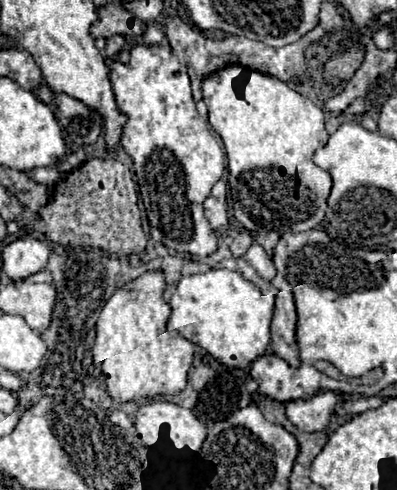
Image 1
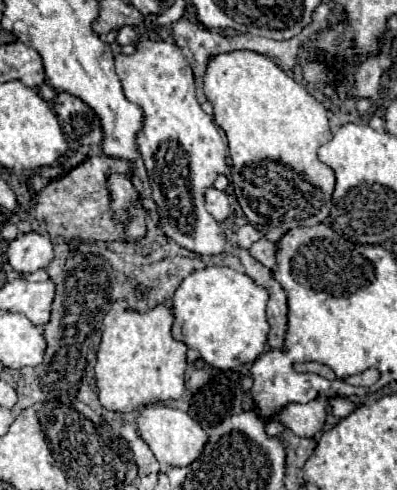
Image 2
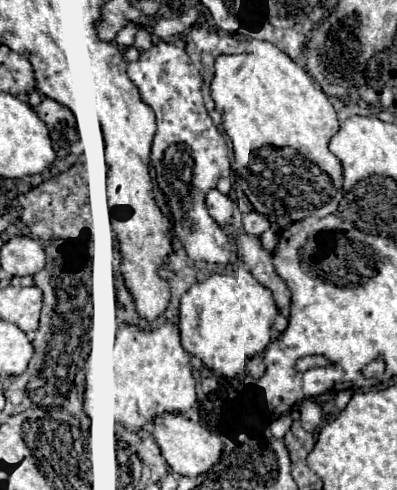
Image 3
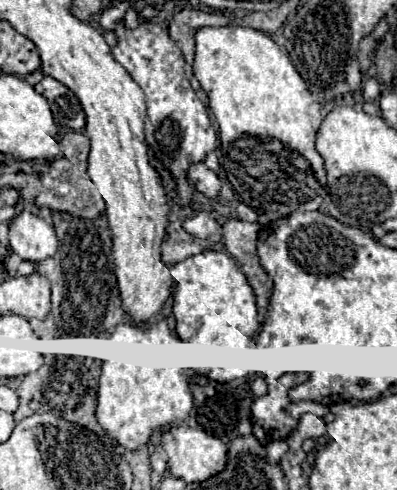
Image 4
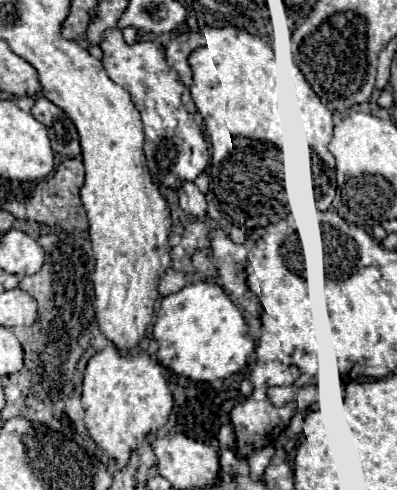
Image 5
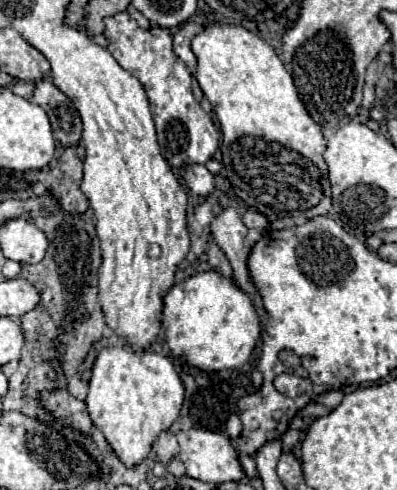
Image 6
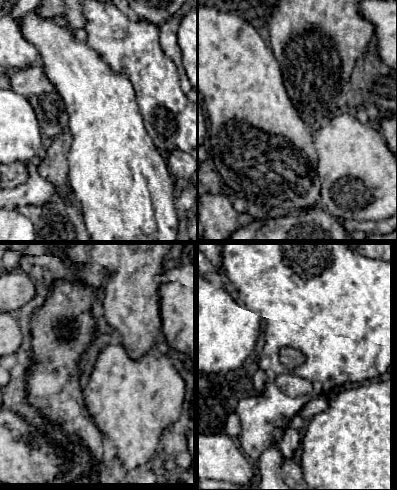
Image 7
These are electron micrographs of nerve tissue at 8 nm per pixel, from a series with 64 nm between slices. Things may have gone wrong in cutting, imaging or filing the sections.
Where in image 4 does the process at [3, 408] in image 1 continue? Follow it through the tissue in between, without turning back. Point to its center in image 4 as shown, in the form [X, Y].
[4, 397]

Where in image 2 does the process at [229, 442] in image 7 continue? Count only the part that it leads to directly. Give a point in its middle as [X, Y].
[176, 440]

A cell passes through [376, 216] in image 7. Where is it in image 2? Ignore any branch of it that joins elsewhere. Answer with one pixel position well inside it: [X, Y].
[384, 188]

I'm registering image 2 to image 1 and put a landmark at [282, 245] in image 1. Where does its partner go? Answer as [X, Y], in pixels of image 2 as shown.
[287, 242]

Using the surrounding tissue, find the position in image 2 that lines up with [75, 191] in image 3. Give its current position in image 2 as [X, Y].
[83, 183]

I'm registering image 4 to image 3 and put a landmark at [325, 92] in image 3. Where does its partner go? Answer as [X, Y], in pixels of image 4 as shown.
[310, 81]

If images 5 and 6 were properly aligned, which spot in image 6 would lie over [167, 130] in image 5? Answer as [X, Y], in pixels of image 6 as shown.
[177, 119]

